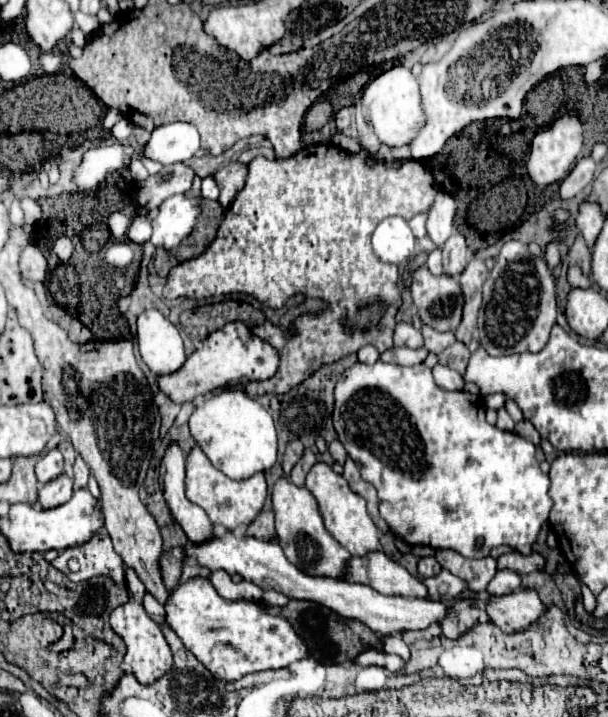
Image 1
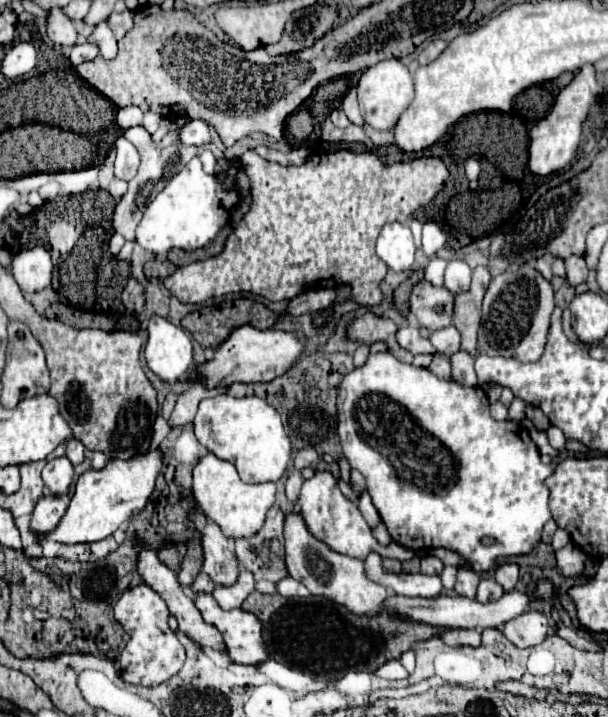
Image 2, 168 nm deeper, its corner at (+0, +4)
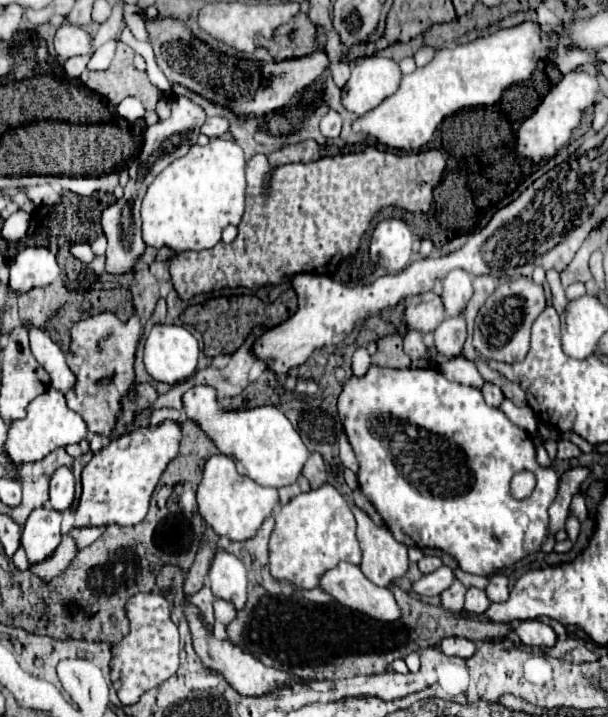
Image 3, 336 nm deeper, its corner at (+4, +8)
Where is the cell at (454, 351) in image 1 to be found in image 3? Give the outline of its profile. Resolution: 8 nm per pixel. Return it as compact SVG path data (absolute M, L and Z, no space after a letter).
M454 356L454 358L446 360L444 364L440 364L440 372L448 380L458 382L458 384L466 384L466 386L474 386L474 388L484 386L484 380L478 374L476 366L470 360L466 360L464 356Z

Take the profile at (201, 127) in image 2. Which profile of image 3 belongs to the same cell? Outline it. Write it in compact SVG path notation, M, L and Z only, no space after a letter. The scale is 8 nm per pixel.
M216 116L216 118L206 118L206 122L200 128L200 134L206 134L208 138L218 138L228 130L228 120Z

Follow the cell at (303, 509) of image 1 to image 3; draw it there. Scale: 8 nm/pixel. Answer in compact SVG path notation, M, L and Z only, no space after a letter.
M342 562L338 564L336 568L332 570L326 570L322 576L320 576L320 582L318 582L318 588L324 590L326 594L330 594L338 604L346 606L346 608L352 608L352 610L358 610L370 618L376 618L376 620L384 620L384 622L392 622L400 616L400 610L396 606L396 600L392 596L392 592L388 588L378 588L376 584L372 584L364 572L360 570L360 566L356 564L350 564L350 562Z

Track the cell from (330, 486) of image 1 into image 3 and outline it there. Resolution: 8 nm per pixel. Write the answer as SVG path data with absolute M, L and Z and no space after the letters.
M322 484L310 492L292 498L276 514L276 528L270 538L270 572L274 578L286 580L292 586L314 588L322 572L346 560L360 564L362 550L356 538L356 520L348 502L332 484Z

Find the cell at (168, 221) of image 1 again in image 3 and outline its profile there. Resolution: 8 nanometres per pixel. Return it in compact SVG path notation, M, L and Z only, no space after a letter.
M212 138L208 146L200 148L198 144L190 148L190 152L178 160L174 160L164 172L156 176L150 184L144 202L142 202L142 240L146 246L162 248L170 246L176 252L184 250L204 250L212 248L220 242L220 234L228 224L240 224L244 214L246 200L246 176L244 176L244 152L232 140Z

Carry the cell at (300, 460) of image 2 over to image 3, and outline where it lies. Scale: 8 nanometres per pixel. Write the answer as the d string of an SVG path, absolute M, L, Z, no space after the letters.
M318 452L310 454L310 460L306 460L302 474L308 478L312 488L318 488L320 484L326 482L326 474L328 474L326 464L324 464L324 460L322 460L322 456Z

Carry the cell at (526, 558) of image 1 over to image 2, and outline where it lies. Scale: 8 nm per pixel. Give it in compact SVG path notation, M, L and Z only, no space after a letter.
M502 564L496 568L496 582L504 588L504 592L512 592L518 582L518 566L516 564Z

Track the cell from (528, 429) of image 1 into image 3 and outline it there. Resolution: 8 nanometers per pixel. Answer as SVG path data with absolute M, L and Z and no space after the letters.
M568 440L559 441L557 447L556 458L558 458L558 460L570 460L570 458L576 458L576 456L580 454L580 448L574 446L574 444L568 442Z

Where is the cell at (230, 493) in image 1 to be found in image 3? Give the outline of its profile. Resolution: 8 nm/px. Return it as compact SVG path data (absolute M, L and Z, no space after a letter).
M216 454L206 460L202 482L196 492L198 510L202 518L214 528L218 536L226 536L230 540L250 540L256 530L262 526L262 522L272 514L274 504L278 502L278 490L276 488L264 488L256 482L252 482L246 476L240 476L236 472L234 460Z

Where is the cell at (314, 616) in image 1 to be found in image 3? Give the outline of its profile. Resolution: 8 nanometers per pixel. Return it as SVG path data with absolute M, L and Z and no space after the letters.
M392 584L392 590L396 590L400 618L386 624L338 604L316 604L300 594L274 596L262 586L252 586L248 590L246 606L228 624L228 636L236 646L250 652L266 666L280 668L282 664L282 672L308 678L310 670L316 670L322 678L346 678L356 674L380 674L388 670L392 660L404 658L426 646L436 646L446 636L462 636L472 642L482 642L500 640L510 630L510 624L452 616L444 608L412 598L398 584Z

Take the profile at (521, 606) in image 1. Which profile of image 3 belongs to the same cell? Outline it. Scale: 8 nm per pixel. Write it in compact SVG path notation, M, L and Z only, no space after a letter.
M520 620L514 624L514 632L518 634L524 646L552 646L556 642L556 632L540 620Z

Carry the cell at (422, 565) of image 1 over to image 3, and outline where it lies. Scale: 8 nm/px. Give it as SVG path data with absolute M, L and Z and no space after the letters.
M424 556L424 558L418 562L418 568L420 568L422 574L430 574L430 572L434 572L434 570L440 568L440 566L442 566L442 560L440 560L438 556Z

